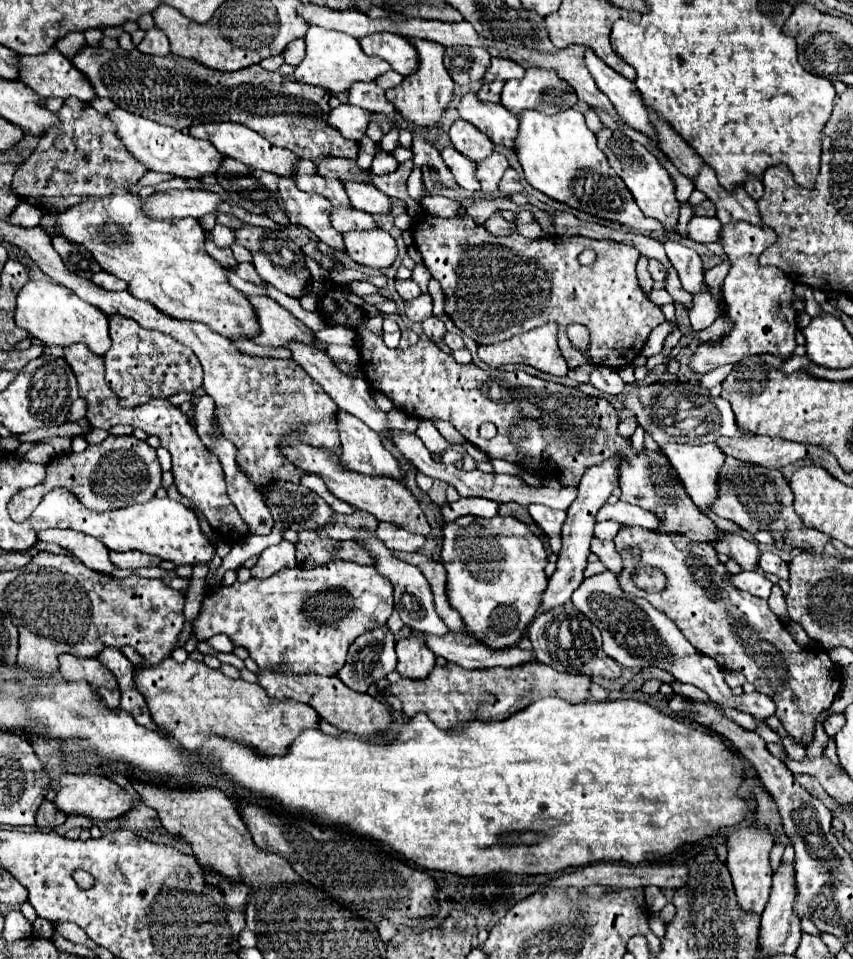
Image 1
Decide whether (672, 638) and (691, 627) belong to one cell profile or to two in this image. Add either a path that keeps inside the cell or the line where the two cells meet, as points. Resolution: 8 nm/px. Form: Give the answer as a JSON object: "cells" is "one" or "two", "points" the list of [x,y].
{"cells":"two","points":[[652,605],[657,610],[663,611],[663,614],[666,614],[679,627],[683,636],[702,655],[710,656],[714,660]]}

